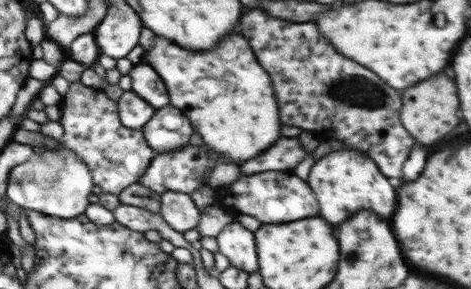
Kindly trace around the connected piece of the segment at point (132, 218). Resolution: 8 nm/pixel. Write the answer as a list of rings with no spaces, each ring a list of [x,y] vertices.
[[[122,203],[114,209],[113,213],[115,214],[116,221],[128,227],[128,229],[140,233],[146,233],[146,231],[154,229],[162,238],[171,242],[175,247],[184,247],[192,250],[192,245],[185,238],[185,234],[176,231],[174,227],[170,227],[170,224],[160,214]]]

